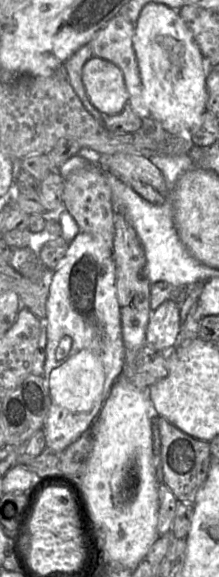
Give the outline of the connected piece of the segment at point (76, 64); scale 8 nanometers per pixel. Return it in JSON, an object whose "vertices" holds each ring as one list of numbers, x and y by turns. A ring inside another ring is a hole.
{"vertices":[[84,45,65,62,65,69,71,86,80,98,86,110,97,121,102,123,104,116,96,109,96,107,90,101,83,82,84,66,87,61,93,56,94,55,91,45]]}

